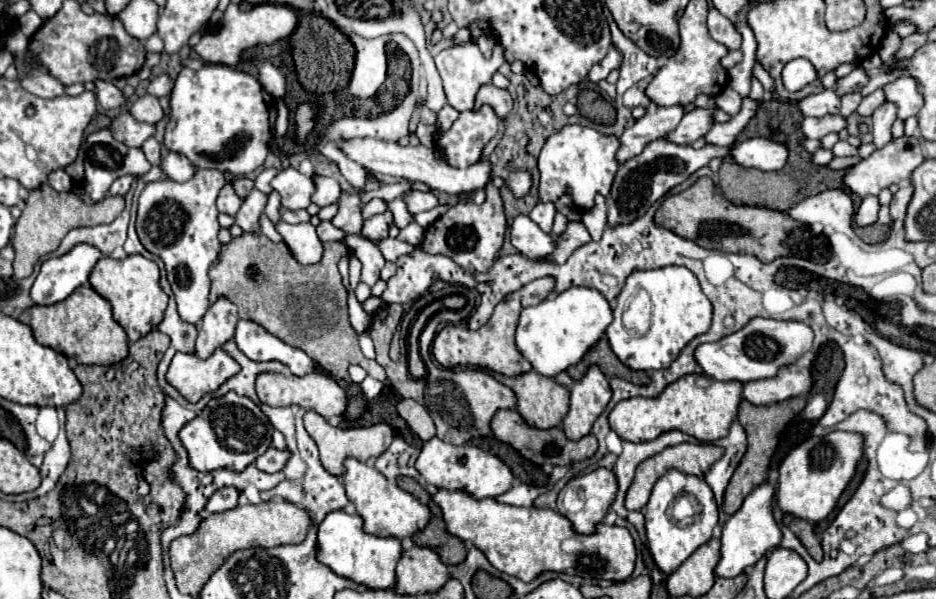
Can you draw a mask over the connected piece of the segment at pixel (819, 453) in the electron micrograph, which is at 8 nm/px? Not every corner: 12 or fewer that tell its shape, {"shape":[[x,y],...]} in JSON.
{"shape":[[855,432],[811,436],[779,466],[777,506],[827,518],[863,456]]}

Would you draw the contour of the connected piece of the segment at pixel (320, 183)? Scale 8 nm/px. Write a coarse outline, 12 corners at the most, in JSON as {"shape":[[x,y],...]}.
{"shape":[[315,176],[313,202],[335,204],[341,186],[335,178]]}

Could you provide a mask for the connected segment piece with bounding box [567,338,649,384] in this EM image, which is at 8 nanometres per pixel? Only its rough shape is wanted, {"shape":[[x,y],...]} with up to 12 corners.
{"shape":[[601,338],[579,364],[567,368],[579,380],[593,364],[609,378],[647,384],[645,372],[635,372],[619,362]]}

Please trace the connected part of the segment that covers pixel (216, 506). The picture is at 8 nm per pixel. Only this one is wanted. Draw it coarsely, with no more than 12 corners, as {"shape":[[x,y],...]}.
{"shape":[[237,488],[217,490],[205,510],[225,512],[237,506]]}

